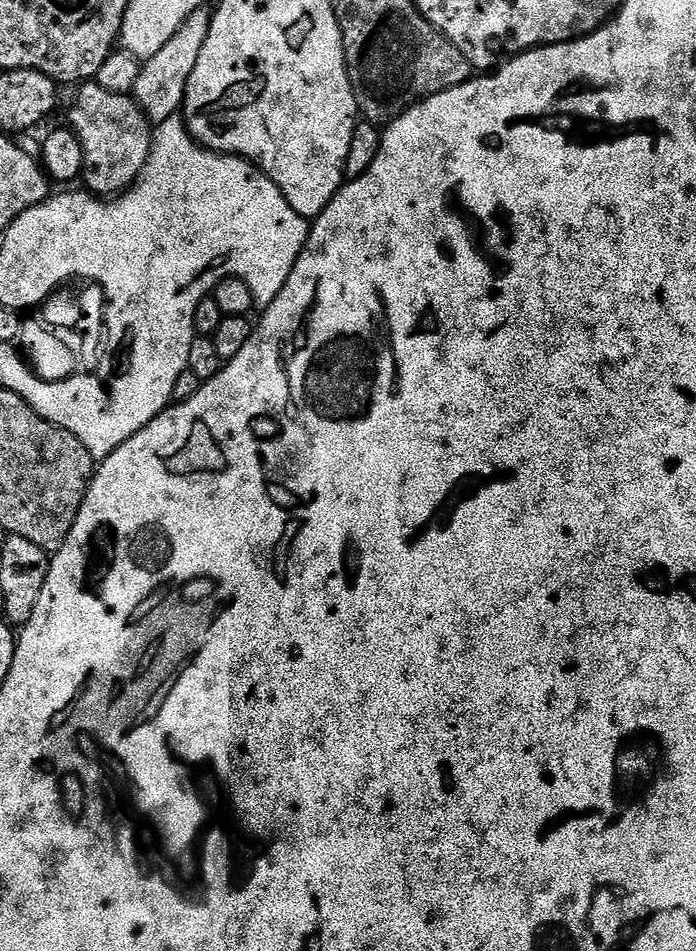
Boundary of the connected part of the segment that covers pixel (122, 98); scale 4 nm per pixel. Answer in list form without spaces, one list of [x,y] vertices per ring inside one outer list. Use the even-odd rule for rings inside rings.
[[[85,82],[75,89],[76,101],[68,112],[67,123],[75,132],[82,146],[84,155],[84,175],[82,184],[87,191],[97,198],[115,198],[128,191],[135,184],[146,166],[146,158],[150,158],[150,146],[154,126],[148,120],[148,115],[132,99],[131,95],[122,92],[111,92],[95,82]]]

